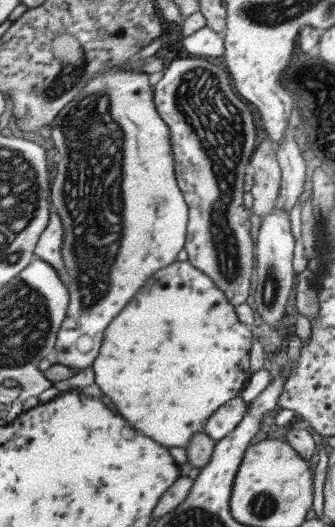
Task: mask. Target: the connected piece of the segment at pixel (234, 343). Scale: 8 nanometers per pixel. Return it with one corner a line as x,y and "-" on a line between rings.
174,260
167,266
156,270
147,279
146,283
136,291
132,301
126,303
126,307
120,311
120,315
116,315
116,319
112,319
112,323
108,323
108,327
104,329
104,337
102,337
98,354
96,354
91,363
94,371
94,384
112,401
112,405
117,409
117,413
142,435
165,448
184,447
193,433
202,431
203,425
216,409
229,399
239,396
240,391
246,385
251,375
248,369
248,359
253,340
251,327
240,323
236,318
234,306
228,303
223,292
216,287
215,283
212,283
211,278
204,275
199,269
192,267
188,260

